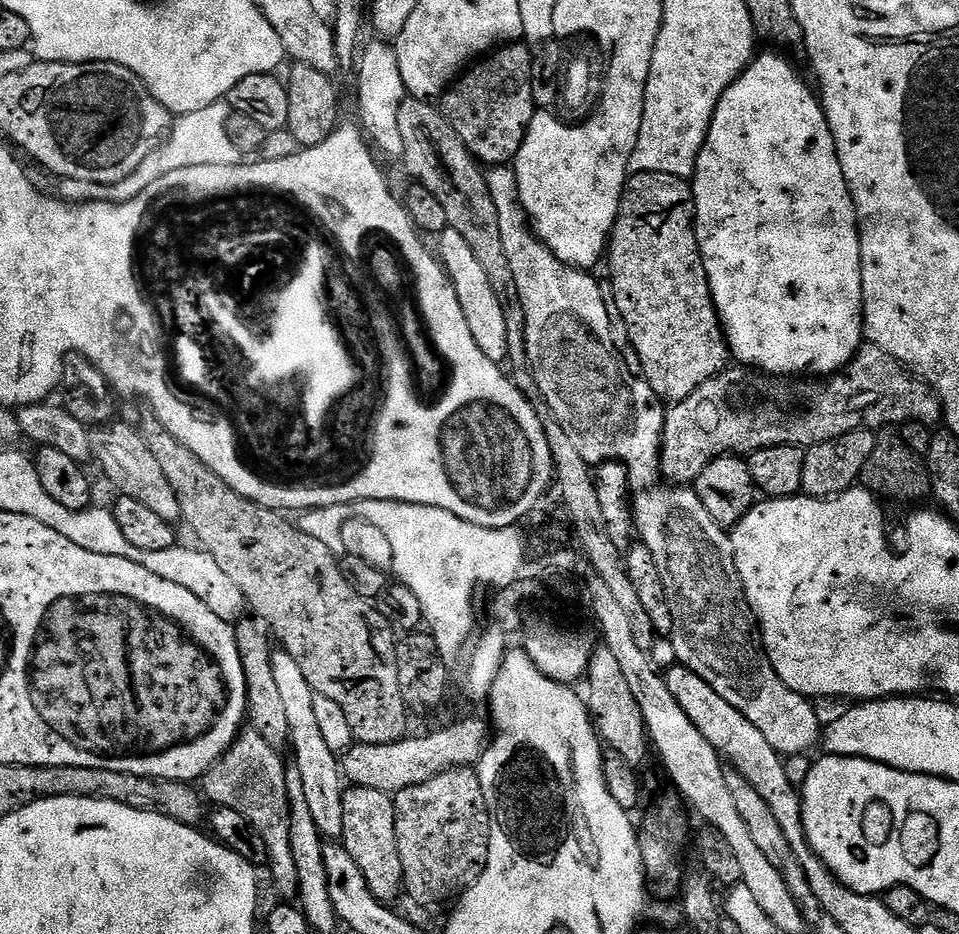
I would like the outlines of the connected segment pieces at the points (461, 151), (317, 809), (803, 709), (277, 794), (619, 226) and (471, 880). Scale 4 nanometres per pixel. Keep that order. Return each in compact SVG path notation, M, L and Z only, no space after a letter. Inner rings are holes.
M404 99L398 110L398 129L405 146L402 157L405 170L412 175L411 179L415 183L426 186L426 190L430 190L430 194L438 198L438 203L446 209L448 227L458 230L458 234L466 238L466 246L474 250L478 266L482 266L486 278L490 278L489 286L494 290L496 301L502 306L506 318L507 359L512 362L511 371L516 386L528 399L537 399L537 383L534 382L529 356L526 354L525 311L522 308L522 298L518 298L518 286L514 286L514 274L510 274L506 250L502 246L498 210L494 206L494 198L490 198L487 175L435 103Z
M276 650L272 653L274 678L290 718L290 748L296 751L294 766L302 774L302 786L306 790L306 802L310 805L310 814L314 817L314 826L318 826L320 835L329 841L340 840L342 834L342 798L346 791L342 779L342 764L337 753L326 746L322 738L316 715L314 715L314 698L310 682L306 682L306 674L302 674L302 666L294 660L289 652Z
M663 487L654 489L652 496L640 496L637 500L635 497L634 528L639 543L654 554L654 562L658 562L658 570L662 574L662 586L668 595L670 613L673 614L670 639L677 661L722 694L722 698L726 698L734 710L750 718L750 722L762 730L766 742L770 742L770 746L774 746L781 756L800 756L815 744L817 747L822 740L822 723L812 709L813 701L790 690L786 682L778 678L768 651L764 649L764 641L758 638L756 615L752 613L744 593L744 583L738 574L731 535L718 522L714 522L714 518L710 518L706 506L702 506L691 487Z
M250 726L245 727L237 734L235 742L226 750L226 754L222 754L222 758L218 758L218 762L206 775L202 778L202 792L205 797L216 806L230 806L230 810L238 810L238 814L242 814L242 818L246 818L246 822L250 822L250 826L258 835L266 842L266 854L268 855L268 863L266 871L272 875L272 884L281 892L281 897L292 898L299 893L298 886L298 866L294 866L294 854L290 850L290 806L288 805L288 791L286 790L286 761L281 753L276 752L266 743L266 738L262 738L262 734L258 734L258 730L254 730Z
M661 172L629 175L612 227L606 264L607 260L608 272L612 275L610 283L614 290L614 302L618 302L618 314L622 314L622 322L626 322L627 343L632 344L636 351L642 379L661 401L675 402L690 398L694 390L729 367L728 340L712 301L710 282L696 237L696 207L692 185L685 177Z
M470 766L467 768L452 768L433 779L419 783L418 786L407 787L406 790L395 793L393 800L395 802L395 833L398 841L398 856L402 861L405 895L409 895L411 900L420 906L436 906L462 896L470 885L476 884L478 878L485 872L486 862L489 860L489 838L492 831L490 830L489 807L486 806L485 794L482 792L479 771Z

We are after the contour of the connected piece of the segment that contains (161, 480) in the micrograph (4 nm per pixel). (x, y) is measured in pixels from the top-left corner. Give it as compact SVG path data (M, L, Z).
M113 422L91 429L95 463L100 463L101 470L116 483L121 497L142 502L142 506L150 506L154 514L166 518L168 524L175 525L180 520L180 507L174 494L174 486L170 486L162 466L158 466L154 454L150 454L150 446L146 446L143 435L137 429L135 432L130 425L120 423Z

